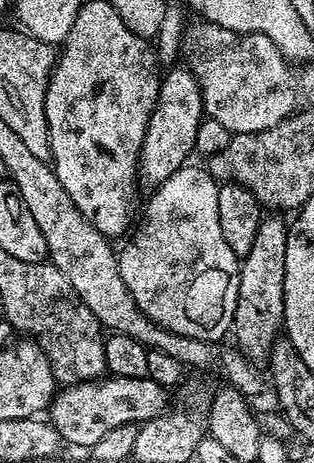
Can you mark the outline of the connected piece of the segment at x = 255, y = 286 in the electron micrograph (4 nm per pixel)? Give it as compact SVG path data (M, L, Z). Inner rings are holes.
M270 214L262 219L256 242L252 242L252 250L241 257L238 269L238 301L232 336L238 339L237 351L255 366L269 361L272 346L279 340L284 328L284 254L288 250L288 224L278 216L281 215Z

